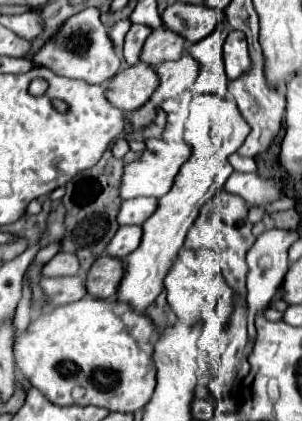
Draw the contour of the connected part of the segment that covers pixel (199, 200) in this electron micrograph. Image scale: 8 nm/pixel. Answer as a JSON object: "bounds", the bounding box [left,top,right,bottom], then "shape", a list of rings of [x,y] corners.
{"bounds":[117,96,249,312],"shape":[[[203,96],[201,100],[205,100],[205,104],[201,112],[197,112],[199,118],[193,118],[197,120],[195,122],[197,130],[189,130],[189,122],[187,122],[187,130],[183,136],[184,141],[192,148],[191,158],[181,166],[181,172],[177,174],[173,188],[159,198],[159,208],[155,210],[155,214],[143,224],[143,238],[139,248],[125,258],[125,276],[119,284],[117,300],[127,302],[137,312],[147,310],[147,306],[163,290],[163,278],[167,276],[167,270],[171,270],[171,262],[175,262],[175,254],[183,248],[185,236],[193,226],[195,218],[199,216],[203,204],[217,192],[220,192],[220,204],[227,204],[231,196],[237,196],[223,190],[225,180],[234,171],[227,158],[243,144],[243,140],[249,134],[249,126],[243,120],[241,112],[237,110],[235,100],[229,98],[221,100],[211,96]]]}

